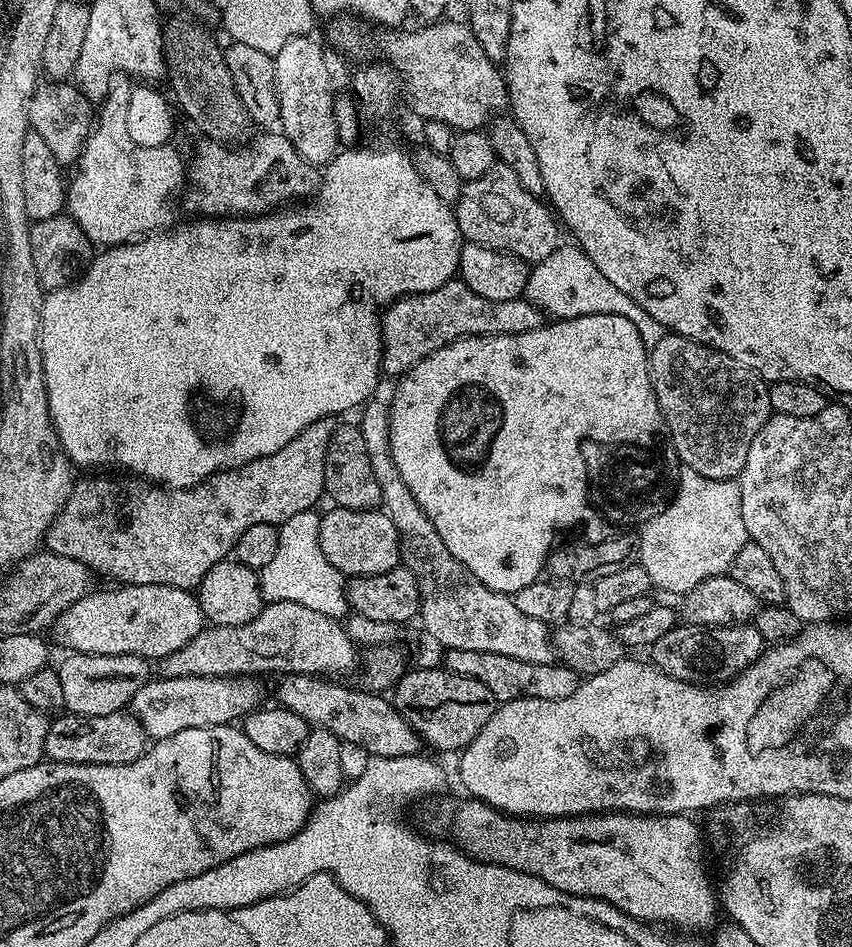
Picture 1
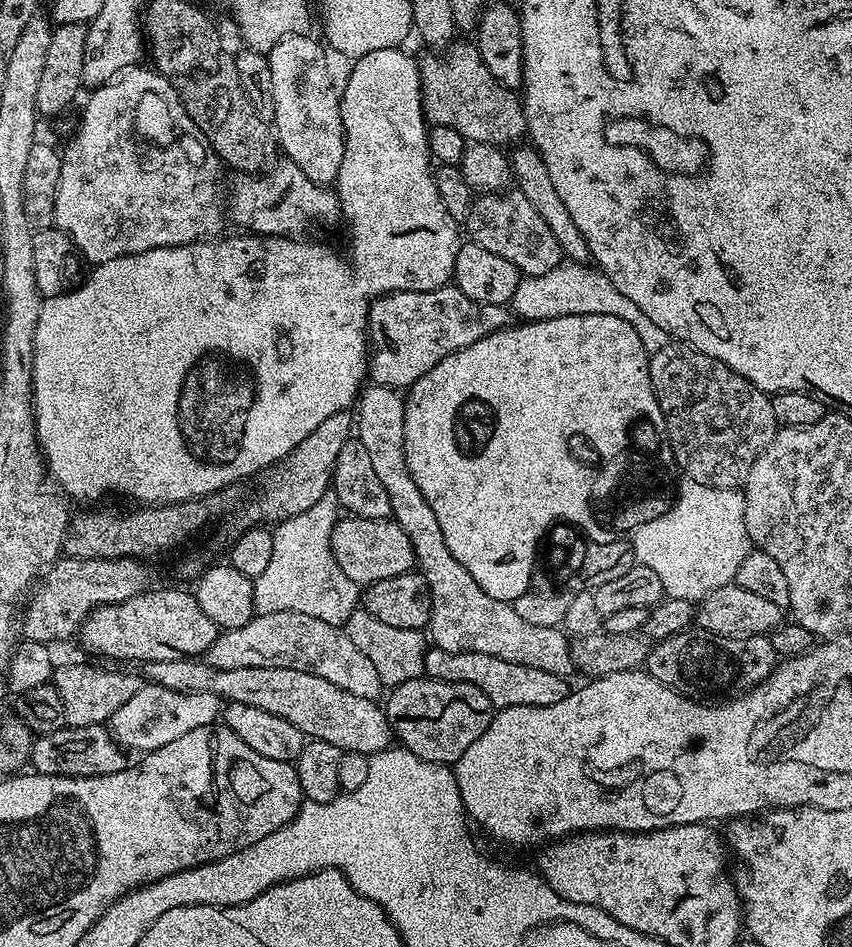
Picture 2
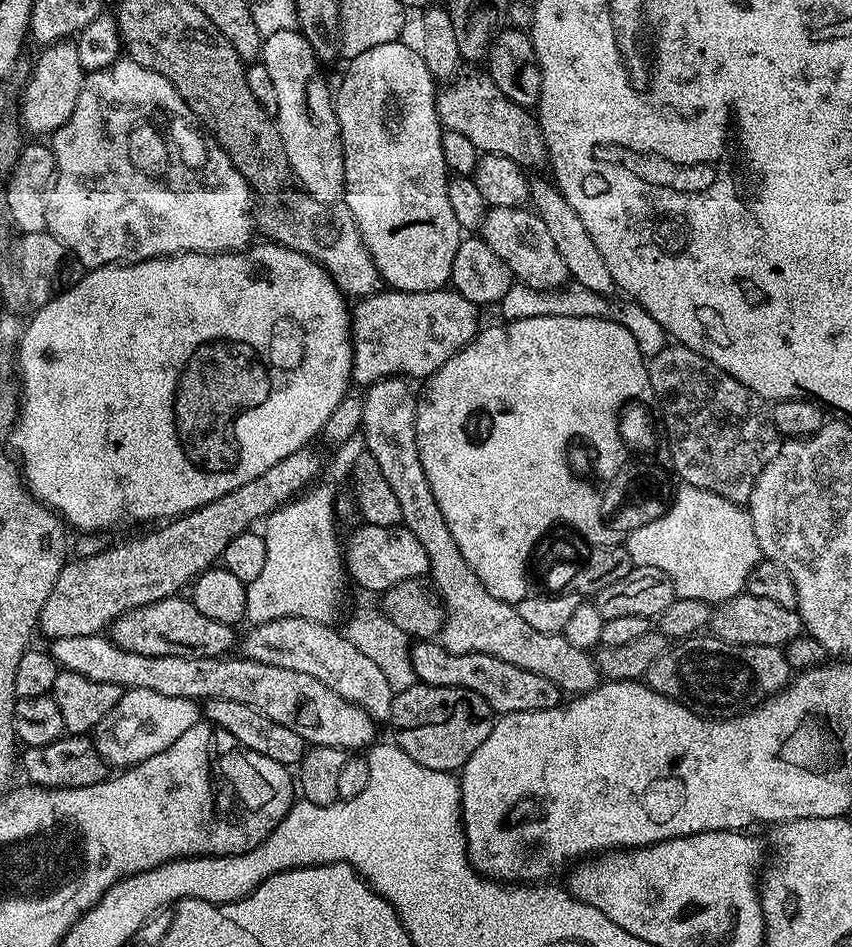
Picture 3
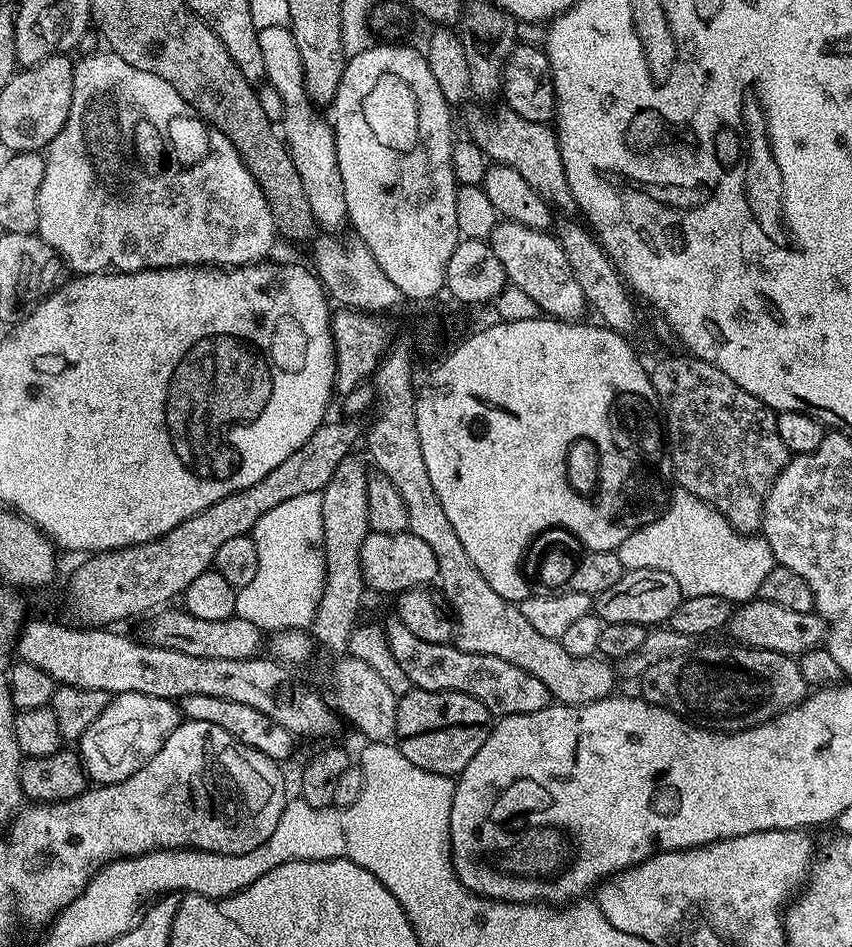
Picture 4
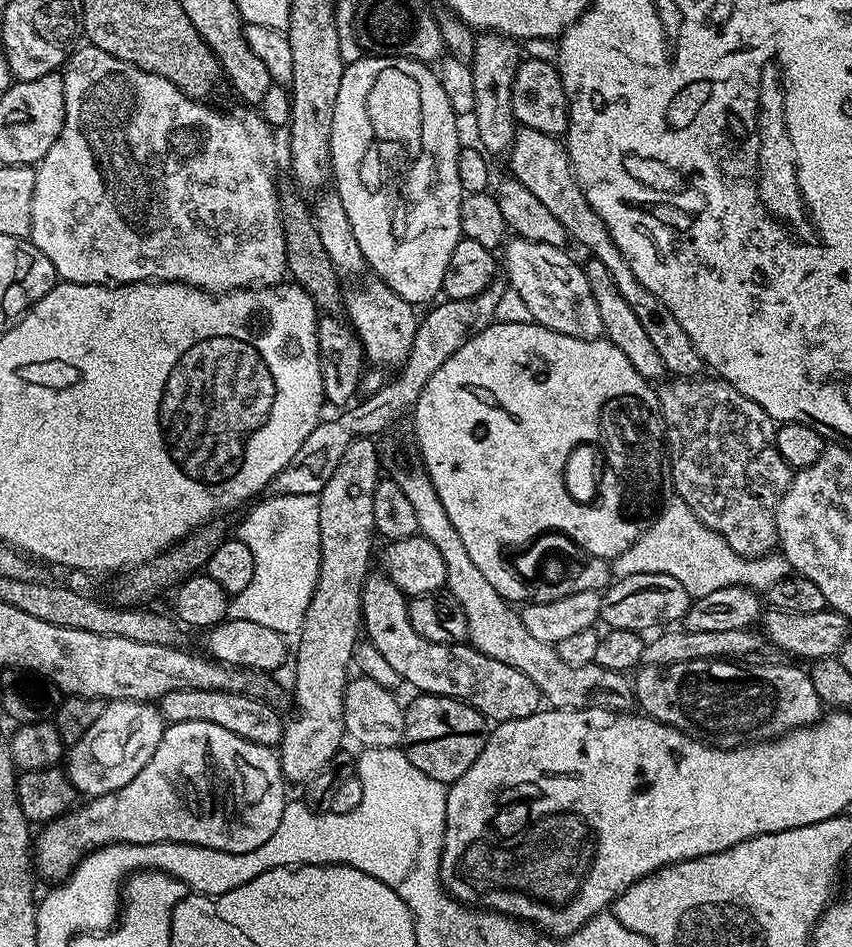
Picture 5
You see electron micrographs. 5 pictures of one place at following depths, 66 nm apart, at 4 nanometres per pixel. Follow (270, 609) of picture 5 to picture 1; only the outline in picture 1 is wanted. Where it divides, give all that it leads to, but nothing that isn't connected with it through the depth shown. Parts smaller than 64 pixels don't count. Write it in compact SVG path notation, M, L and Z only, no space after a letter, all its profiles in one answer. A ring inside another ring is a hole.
M313 510L294 514L294 518L279 525L278 551L273 560L258 572L260 589L265 601L298 602L298 606L318 610L318 614L344 618L350 612L346 580L334 570L334 566L330 566L330 562L326 562L326 554L322 554L320 517L321 513Z

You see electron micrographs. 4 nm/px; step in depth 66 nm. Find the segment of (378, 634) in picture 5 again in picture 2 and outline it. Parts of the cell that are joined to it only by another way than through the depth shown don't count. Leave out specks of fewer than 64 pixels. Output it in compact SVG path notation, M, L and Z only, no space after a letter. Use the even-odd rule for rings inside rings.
M435 646L427 649L424 671L434 680L478 686L496 710L510 706L554 706L554 702L562 702L570 691L569 681L565 677L538 670L535 666L518 666L518 662L502 662L502 658L493 658L490 654L451 652Z

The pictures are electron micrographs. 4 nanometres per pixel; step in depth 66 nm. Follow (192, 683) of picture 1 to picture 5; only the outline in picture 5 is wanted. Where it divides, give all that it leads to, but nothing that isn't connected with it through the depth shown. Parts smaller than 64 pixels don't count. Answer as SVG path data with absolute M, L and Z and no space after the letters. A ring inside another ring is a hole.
M113 700L105 703L98 722L94 722L94 726L90 726L90 730L86 730L86 734L82 734L82 738L78 738L78 742L67 749L68 781L84 798L122 790L122 786L126 786L126 782L130 782L130 778L134 778L134 774L138 774L138 770L142 770L142 766L146 766L146 762L150 762L154 750L158 750L158 742L162 742L165 727L164 715L155 703L143 700Z

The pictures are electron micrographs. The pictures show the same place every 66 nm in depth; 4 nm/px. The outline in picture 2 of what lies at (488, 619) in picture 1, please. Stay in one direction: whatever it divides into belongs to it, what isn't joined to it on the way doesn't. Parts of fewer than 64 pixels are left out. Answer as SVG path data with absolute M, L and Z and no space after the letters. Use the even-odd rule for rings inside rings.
M369 383L354 404L354 432L362 446L366 446L366 451L370 453L370 463L374 465L376 475L386 489L386 495L390 497L391 519L395 520L398 526L402 526L402 530L406 530L406 538L410 538L410 546L414 546L416 568L422 574L432 599L432 613L426 625L431 643L442 650L490 654L493 658L502 658L502 662L518 662L518 666L535 666L536 669L546 670L550 674L571 677L574 665L569 637L559 627L530 626L530 622L520 617L518 610L514 610L509 601L490 598L490 594L486 594L486 590L482 590L482 586L478 586L478 582L470 578L466 566L462 566L462 562L458 562L458 558L450 554L450 546L446 546L446 538L442 538L442 526L438 526L438 518L434 510L430 510L430 502L426 502L422 490L418 490L418 482L414 482L410 466L406 466L404 402L405 397L397 389Z

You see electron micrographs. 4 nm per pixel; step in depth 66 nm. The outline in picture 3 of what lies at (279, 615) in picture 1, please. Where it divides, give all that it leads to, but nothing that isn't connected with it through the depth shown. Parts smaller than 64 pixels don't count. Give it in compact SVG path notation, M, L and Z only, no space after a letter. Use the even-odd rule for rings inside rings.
M278 618L274 622L252 624L245 636L243 633L238 652L246 660L298 670L298 674L310 674L310 678L318 678L330 686L334 694L346 698L346 702L366 710L366 714L370 714L373 720L387 721L394 693L381 668L372 659L366 658L343 631L335 632L332 626L328 622L319 624L306 618Z

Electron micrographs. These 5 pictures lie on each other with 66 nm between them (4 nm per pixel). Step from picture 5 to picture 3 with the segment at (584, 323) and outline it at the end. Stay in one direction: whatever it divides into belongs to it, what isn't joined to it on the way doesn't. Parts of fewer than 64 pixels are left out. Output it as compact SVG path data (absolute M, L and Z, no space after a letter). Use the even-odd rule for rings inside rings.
M527 207L488 208L480 223L478 236L486 242L486 246L490 246L490 250L494 250L494 254L498 254L498 258L502 258L502 262L506 262L506 266L510 266L513 277L519 283L543 292L559 289L569 283L566 262L562 262L562 254L558 254L554 247L546 225Z

